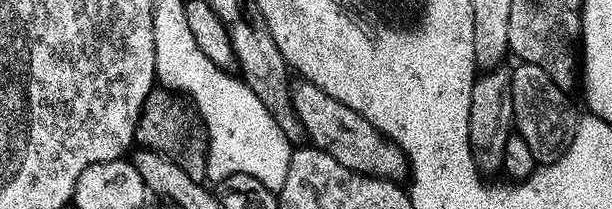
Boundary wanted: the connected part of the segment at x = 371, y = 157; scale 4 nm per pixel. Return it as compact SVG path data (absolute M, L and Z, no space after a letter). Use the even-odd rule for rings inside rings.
M303 79L291 86L292 109L296 112L306 138L315 148L329 153L342 167L350 167L355 173L367 173L370 177L383 177L385 181L403 182L409 176L408 159L389 137L375 129L357 110L332 98L314 83Z

